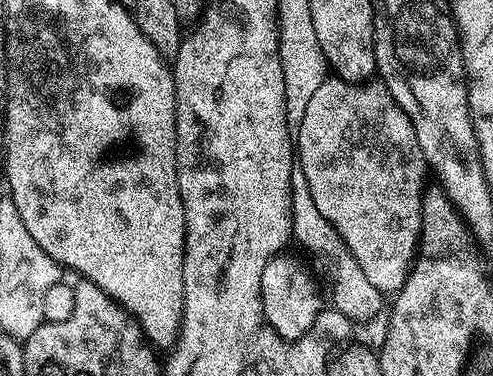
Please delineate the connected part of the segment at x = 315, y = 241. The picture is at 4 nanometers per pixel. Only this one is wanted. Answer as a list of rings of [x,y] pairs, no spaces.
[[[300,172],[299,186],[291,186],[291,194],[299,194],[299,210],[291,210],[291,233],[294,241],[296,243],[299,241],[327,269],[327,278],[331,281],[330,305],[351,319],[352,323],[368,322],[384,309],[385,295],[377,288],[373,288],[373,284],[369,284],[365,272],[361,272],[361,264],[357,264],[357,260],[333,228],[333,224],[329,224],[329,220],[325,220],[325,216],[317,212],[313,196],[309,190],[303,190],[304,180],[305,172]]]

